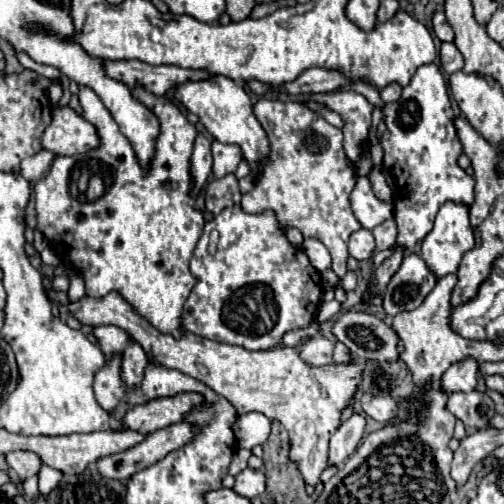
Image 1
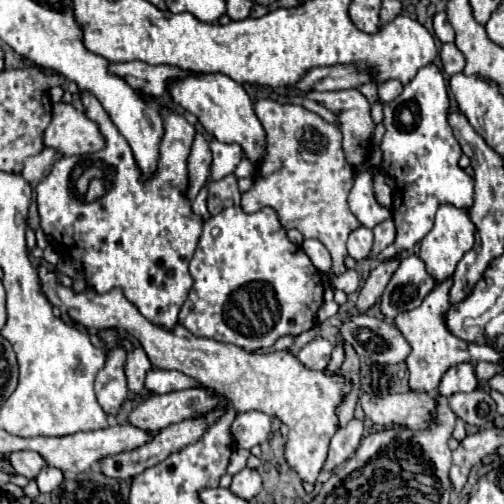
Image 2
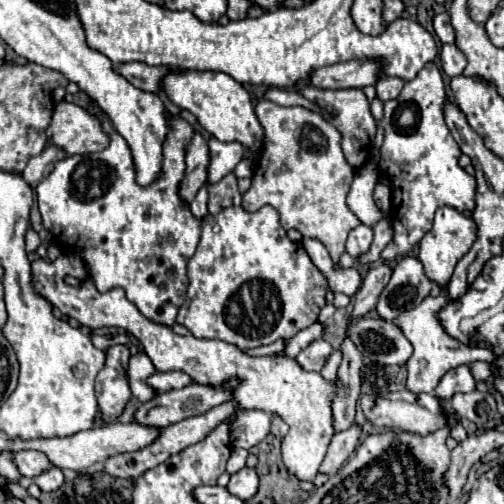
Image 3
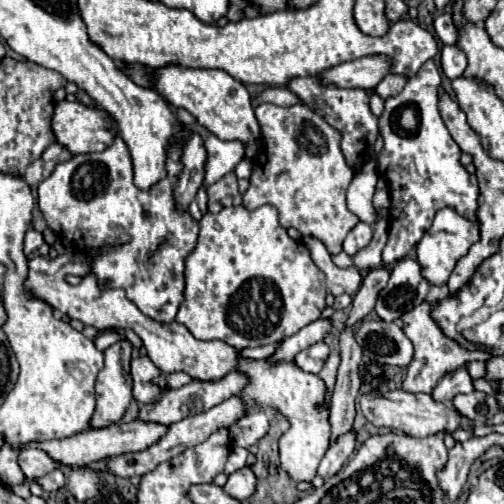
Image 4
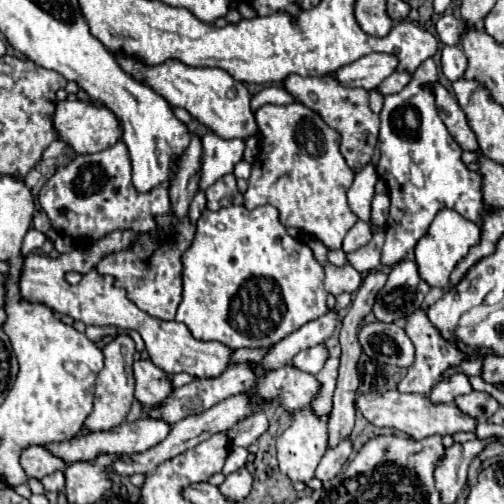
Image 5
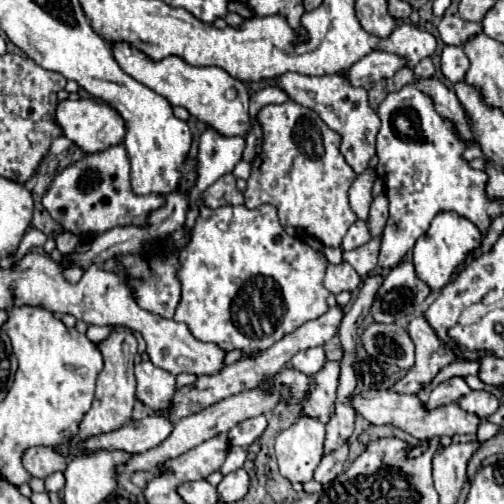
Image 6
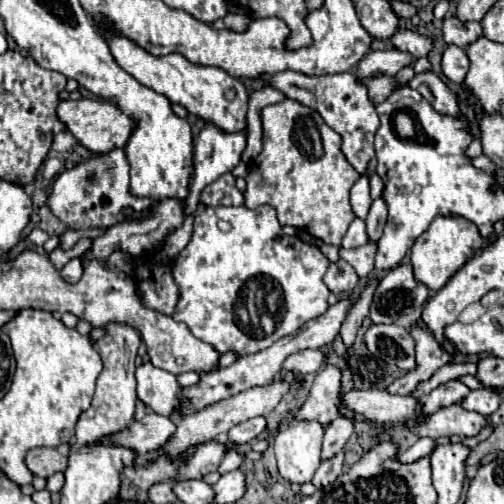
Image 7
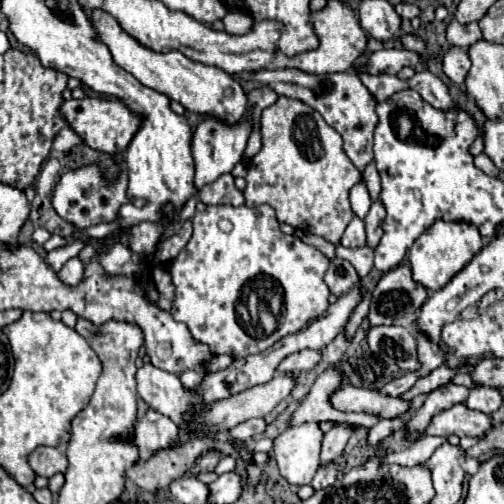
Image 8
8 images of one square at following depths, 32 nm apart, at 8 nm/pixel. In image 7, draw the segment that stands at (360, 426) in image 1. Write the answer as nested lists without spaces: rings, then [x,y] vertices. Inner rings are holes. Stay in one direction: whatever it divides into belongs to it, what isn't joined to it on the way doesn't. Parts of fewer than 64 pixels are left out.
[[[344,450],[338,456],[334,456],[330,460],[324,460],[320,464],[320,468],[316,470],[316,474],[312,478],[312,484],[316,488],[324,488],[326,484],[332,484],[338,478],[338,474],[342,472],[342,466],[344,466]]]

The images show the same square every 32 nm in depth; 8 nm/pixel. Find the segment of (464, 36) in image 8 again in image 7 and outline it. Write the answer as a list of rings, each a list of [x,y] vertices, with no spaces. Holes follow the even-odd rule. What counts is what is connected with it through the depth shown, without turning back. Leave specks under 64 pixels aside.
[[[446,16],[442,22],[442,34],[446,44],[454,44],[460,48],[466,48],[468,44],[476,42],[482,36],[482,28],[478,22],[460,22],[456,16]]]

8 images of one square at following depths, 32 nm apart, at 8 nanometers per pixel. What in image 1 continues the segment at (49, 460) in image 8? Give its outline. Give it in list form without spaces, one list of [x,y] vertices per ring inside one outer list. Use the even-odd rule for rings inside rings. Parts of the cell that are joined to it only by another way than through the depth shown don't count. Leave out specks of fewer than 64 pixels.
[[[10,452],[6,454],[6,464],[10,470],[14,470],[22,480],[38,474],[42,460],[34,452]]]

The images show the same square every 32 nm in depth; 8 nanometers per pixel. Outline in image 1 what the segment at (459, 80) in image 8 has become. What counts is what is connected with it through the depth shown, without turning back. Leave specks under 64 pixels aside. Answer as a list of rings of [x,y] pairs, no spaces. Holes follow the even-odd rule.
[[[442,44],[442,48],[440,48],[440,62],[442,62],[442,68],[448,74],[454,74],[454,72],[462,70],[462,66],[464,66],[464,58],[462,58],[460,50],[454,44]]]

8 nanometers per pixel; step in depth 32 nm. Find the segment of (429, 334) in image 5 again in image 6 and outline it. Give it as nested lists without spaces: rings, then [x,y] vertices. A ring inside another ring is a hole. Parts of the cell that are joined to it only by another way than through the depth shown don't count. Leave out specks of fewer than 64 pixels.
[[[418,316],[408,324],[408,334],[416,344],[416,364],[391,388],[399,394],[420,392],[424,384],[432,382],[440,368],[456,360],[456,354],[438,340],[432,328],[428,328],[424,316]]]

